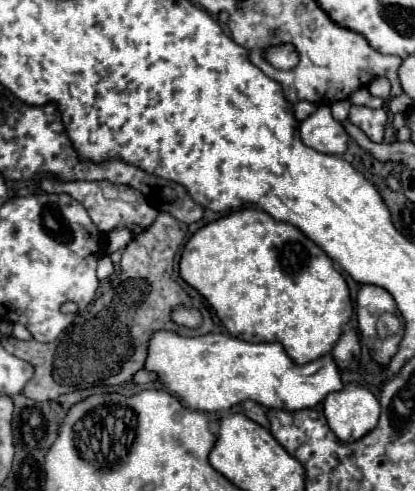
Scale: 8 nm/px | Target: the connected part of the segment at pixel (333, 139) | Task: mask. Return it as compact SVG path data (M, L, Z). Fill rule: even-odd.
M320 105L300 123L300 137L304 145L330 155L344 155L350 139L344 125L332 117L328 105Z

